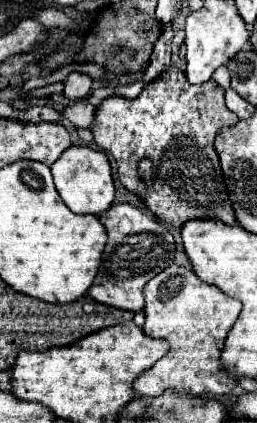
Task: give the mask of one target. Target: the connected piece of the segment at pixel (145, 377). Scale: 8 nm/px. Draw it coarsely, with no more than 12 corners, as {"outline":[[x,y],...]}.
{"outline":[[168,266],[144,286],[144,334],[170,350],[134,392],[232,392],[218,352],[240,302]]}

